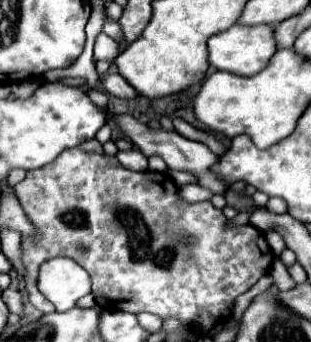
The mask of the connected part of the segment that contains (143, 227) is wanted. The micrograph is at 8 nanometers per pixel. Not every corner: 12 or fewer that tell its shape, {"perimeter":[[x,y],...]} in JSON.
{"perimeter":[[96,139],[16,185],[28,297],[60,255],[102,309],[232,315],[256,227]]}

